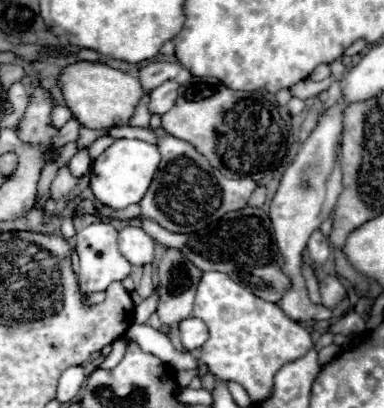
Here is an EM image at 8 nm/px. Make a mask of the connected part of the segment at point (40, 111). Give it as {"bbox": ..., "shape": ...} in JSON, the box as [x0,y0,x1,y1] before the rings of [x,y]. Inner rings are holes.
{"bbox":[16,89,58,147],"shape":[[[36,89],[30,105],[24,113],[24,119],[20,123],[20,127],[16,129],[18,137],[24,143],[36,143],[42,147],[48,147],[52,135],[56,135],[58,131],[50,125],[50,111],[52,111],[54,103],[52,97],[46,89]]]}

